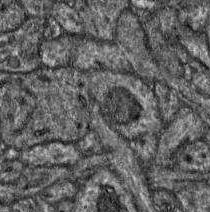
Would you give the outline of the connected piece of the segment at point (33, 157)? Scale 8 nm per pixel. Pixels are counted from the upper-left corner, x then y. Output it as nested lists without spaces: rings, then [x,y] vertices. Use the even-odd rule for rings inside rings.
[[[52,141],[24,149],[19,160],[25,166],[74,166],[83,155],[76,143]]]

